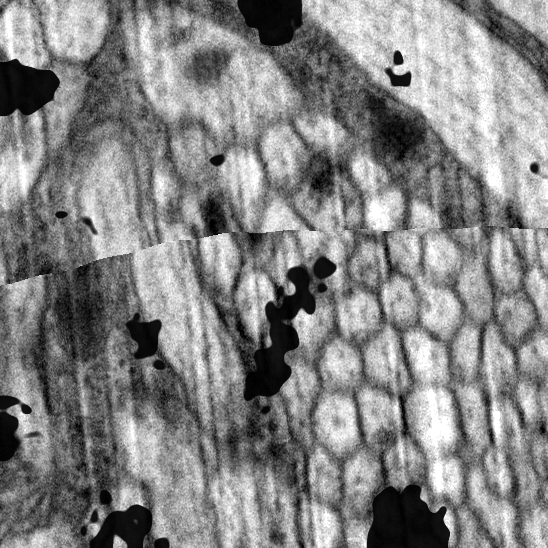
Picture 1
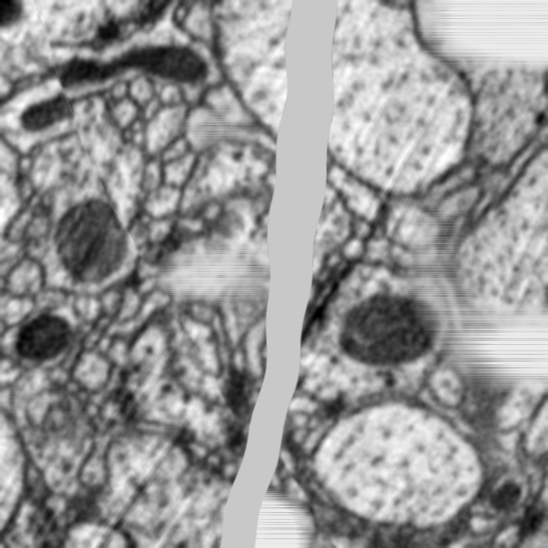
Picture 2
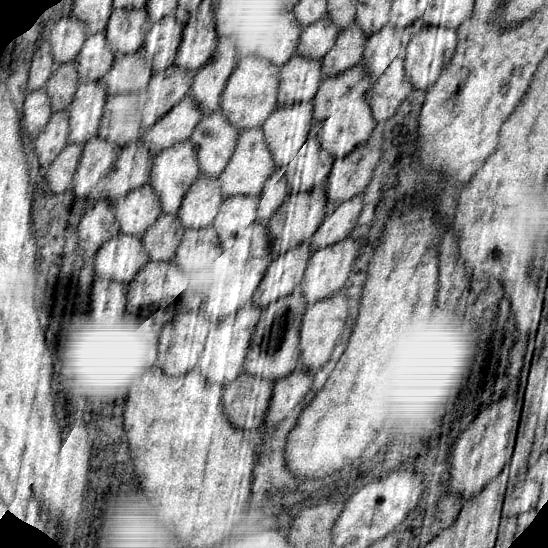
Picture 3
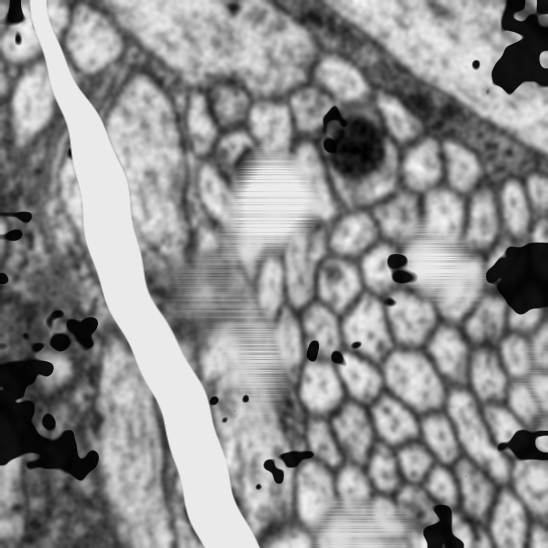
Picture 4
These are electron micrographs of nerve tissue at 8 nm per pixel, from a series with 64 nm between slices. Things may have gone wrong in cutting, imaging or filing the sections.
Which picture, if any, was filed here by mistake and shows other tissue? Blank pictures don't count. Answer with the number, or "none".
2

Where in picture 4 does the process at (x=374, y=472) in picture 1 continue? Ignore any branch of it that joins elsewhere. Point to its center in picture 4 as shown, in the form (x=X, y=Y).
(x=353, y=431)

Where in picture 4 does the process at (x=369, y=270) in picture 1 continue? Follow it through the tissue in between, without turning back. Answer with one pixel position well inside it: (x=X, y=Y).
(x=352, y=233)

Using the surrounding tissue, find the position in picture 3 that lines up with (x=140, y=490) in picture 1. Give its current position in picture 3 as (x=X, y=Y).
(x=543, y=195)

